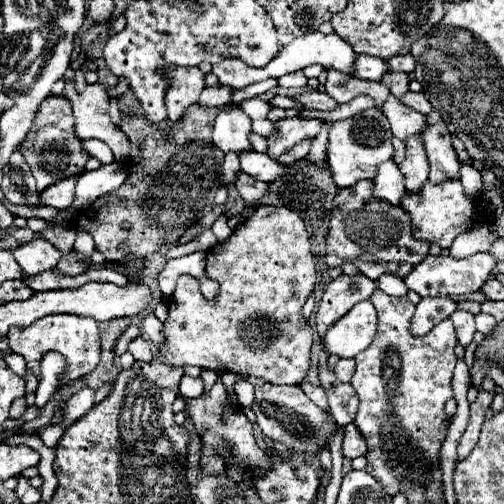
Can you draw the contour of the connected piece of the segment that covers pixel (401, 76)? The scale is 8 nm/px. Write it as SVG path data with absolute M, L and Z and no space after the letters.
M387 71L381 79L383 85L389 87L389 91L395 95L395 97L401 97L409 91L409 77L405 73L393 73L393 71Z

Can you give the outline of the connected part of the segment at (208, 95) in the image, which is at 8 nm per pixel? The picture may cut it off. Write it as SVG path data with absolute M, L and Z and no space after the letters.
M213 85L213 87L205 87L201 91L199 97L199 105L201 107L223 107L231 101L231 87L225 85Z

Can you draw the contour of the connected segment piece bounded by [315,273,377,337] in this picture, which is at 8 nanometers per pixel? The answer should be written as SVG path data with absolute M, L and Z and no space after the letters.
M339 275L337 279L333 279L321 301L319 301L319 309L315 315L315 329L317 333L323 337L325 331L339 321L343 315L347 315L357 303L371 299L373 291L377 289L377 283L371 281L365 275Z

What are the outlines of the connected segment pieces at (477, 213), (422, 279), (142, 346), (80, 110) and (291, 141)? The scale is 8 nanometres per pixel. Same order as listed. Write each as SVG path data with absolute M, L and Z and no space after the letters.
M427 181L425 187L421 189L421 193L417 193L417 195L405 193L405 197L401 199L401 207L411 213L413 237L427 239L429 243L437 243L441 247L451 247L451 243L457 235L471 229L475 223L479 223L483 219L485 221L491 219L489 211L483 211L483 207L479 203L473 203L465 197L461 181L449 181L449 183L441 183L441 185L433 185Z
M487 251L485 253L475 253L467 259L453 259L451 255L443 257L433 257L433 255L427 255L403 281L407 283L407 287L415 293L419 293L421 297L427 297L427 295L471 295L475 291L479 291L491 277L493 277L493 269L495 269L497 261L493 255L489 255Z
M143 337L135 339L135 341L129 345L129 353L133 353L133 357L135 357L137 361L151 361L151 359L153 359L151 345L149 345Z
M66 84L63 95L69 99L73 107L75 133L81 143L91 137L97 137L111 145L117 161L129 157L129 141L125 139L123 131L113 127L107 115L109 95L101 85L87 85L83 93L77 93L73 85Z
M299 117L277 121L275 123L277 133L267 137L267 141L269 141L267 155L277 161L285 151L289 151L293 145L297 145L303 137L315 137L319 133L321 123L323 123L321 119L299 119Z

